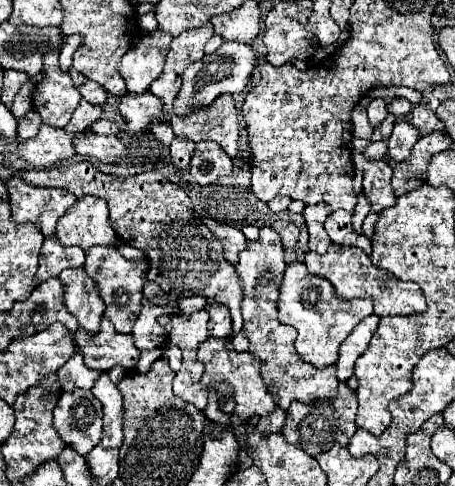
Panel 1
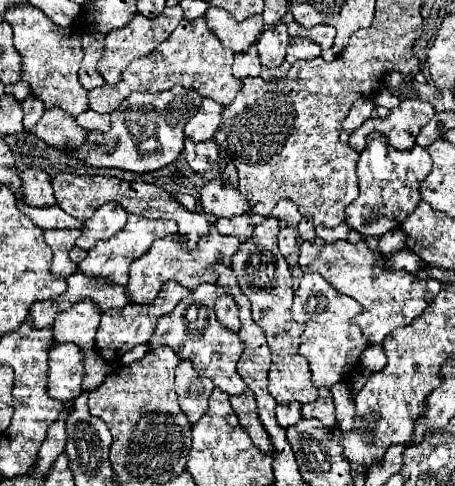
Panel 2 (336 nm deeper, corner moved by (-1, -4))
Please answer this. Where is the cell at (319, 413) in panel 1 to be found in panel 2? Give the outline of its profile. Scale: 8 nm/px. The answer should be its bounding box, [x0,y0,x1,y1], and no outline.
[303,399,335,425]

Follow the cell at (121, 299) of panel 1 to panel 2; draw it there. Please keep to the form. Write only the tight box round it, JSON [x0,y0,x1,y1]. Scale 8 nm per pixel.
[127,225,241,303]

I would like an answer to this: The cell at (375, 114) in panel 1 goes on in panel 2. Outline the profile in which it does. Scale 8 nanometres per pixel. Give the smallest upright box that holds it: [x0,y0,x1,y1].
[345,133,431,237]

